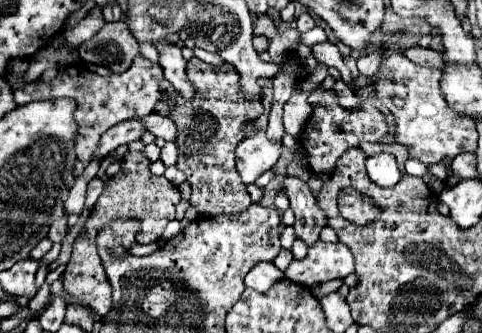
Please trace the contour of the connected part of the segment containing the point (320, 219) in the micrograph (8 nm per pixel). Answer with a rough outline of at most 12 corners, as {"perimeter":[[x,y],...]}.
{"perimeter":[[285,178],[295,236],[307,246],[327,226],[325,212],[301,178]]}

